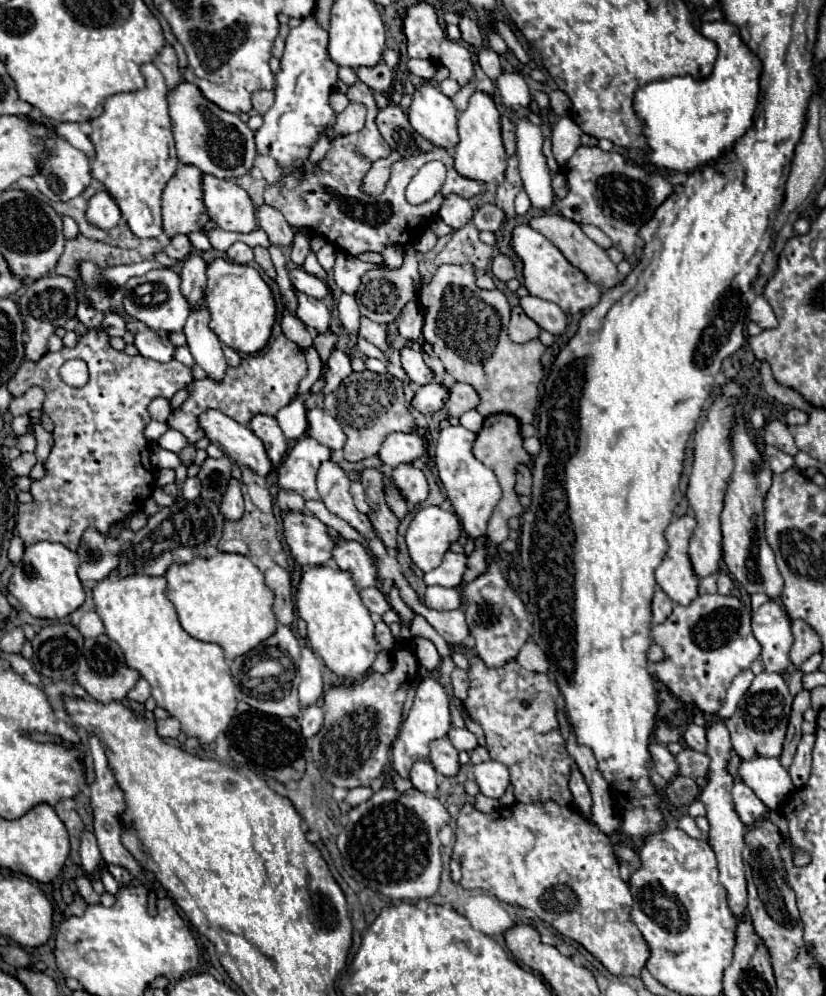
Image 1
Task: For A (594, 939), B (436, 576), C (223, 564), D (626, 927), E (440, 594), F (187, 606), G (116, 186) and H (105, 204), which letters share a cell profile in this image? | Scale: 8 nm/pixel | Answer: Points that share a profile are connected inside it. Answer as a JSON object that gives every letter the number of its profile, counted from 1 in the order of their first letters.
{"A":1,"B":2,"C":3,"D":1,"E":4,"F":3,"G":5,"H":6}

